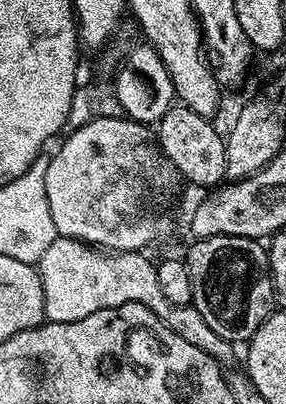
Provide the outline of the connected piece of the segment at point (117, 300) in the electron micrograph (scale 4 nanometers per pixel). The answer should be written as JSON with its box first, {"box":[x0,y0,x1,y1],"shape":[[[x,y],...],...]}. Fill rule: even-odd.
{"box":[38,235,237,363],"shape":[[[59,235],[46,247],[46,251],[40,256],[38,268],[42,279],[42,295],[44,296],[45,318],[54,323],[74,323],[74,319],[86,319],[86,315],[94,315],[94,311],[106,311],[110,307],[122,307],[122,303],[142,303],[163,323],[167,329],[182,335],[186,343],[194,343],[194,347],[208,350],[214,360],[221,363],[232,361],[236,357],[237,346],[233,342],[222,339],[218,331],[213,331],[210,323],[202,319],[202,311],[198,311],[195,305],[175,305],[162,295],[162,287],[158,284],[156,265],[154,261],[143,252],[109,252],[103,248],[97,248],[84,241],[76,241],[74,238],[61,237]]]}

